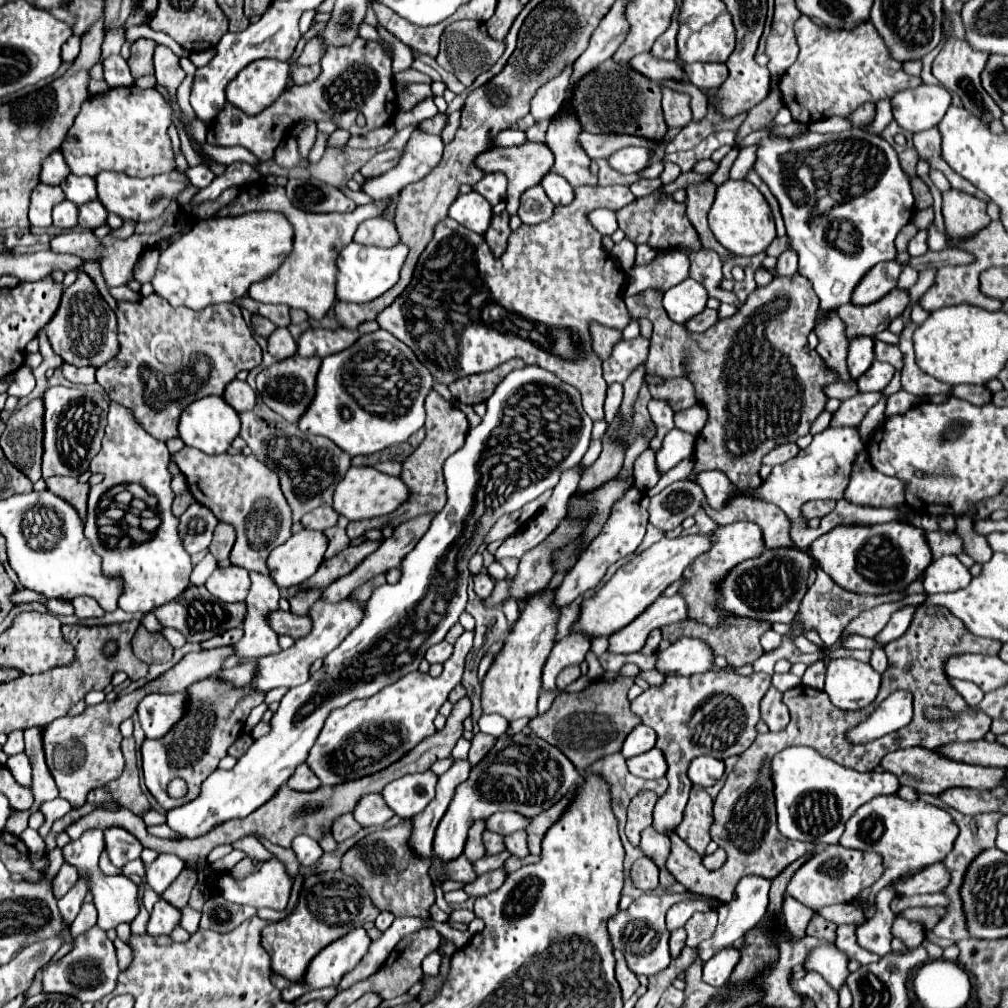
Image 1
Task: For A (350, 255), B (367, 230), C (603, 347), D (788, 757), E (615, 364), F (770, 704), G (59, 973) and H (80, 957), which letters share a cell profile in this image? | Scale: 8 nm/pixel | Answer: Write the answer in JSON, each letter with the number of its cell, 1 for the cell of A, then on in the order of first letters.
{"A":1,"B":2,"C":3,"D":4,"E":5,"F":6,"G":7,"H":7}

